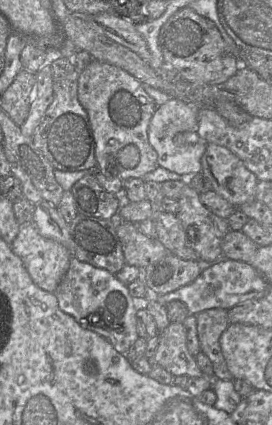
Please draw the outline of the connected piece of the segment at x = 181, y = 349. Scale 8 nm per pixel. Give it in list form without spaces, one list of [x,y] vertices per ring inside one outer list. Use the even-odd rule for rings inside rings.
[[[171,322],[158,334],[159,343],[152,359],[174,376],[207,376],[187,348],[187,331],[182,323]]]

